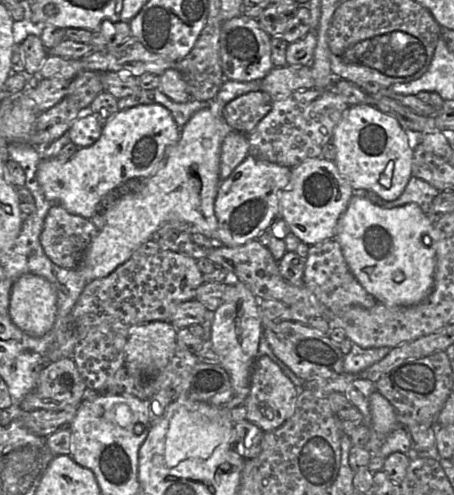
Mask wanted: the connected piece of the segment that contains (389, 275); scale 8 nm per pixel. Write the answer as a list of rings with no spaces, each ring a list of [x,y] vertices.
[[[353,191],[339,219],[335,240],[351,273],[377,302],[412,306],[422,302],[433,289],[438,234],[435,224],[417,204],[382,208]]]

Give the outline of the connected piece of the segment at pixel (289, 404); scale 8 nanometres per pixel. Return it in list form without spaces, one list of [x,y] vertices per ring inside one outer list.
[[[258,355],[251,374],[250,391],[245,399],[246,419],[258,425],[264,432],[280,427],[293,413],[300,392],[280,367],[266,355]]]

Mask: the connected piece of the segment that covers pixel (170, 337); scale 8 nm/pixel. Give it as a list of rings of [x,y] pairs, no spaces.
[[[151,321],[129,328],[124,347],[125,367],[133,376],[162,370],[177,348],[176,328],[166,321]]]

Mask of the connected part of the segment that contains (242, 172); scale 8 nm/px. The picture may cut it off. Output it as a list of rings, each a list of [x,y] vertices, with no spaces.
[[[248,155],[232,173],[220,183],[214,203],[218,227],[216,244],[241,246],[265,231],[280,216],[280,194],[290,185],[291,169]]]

